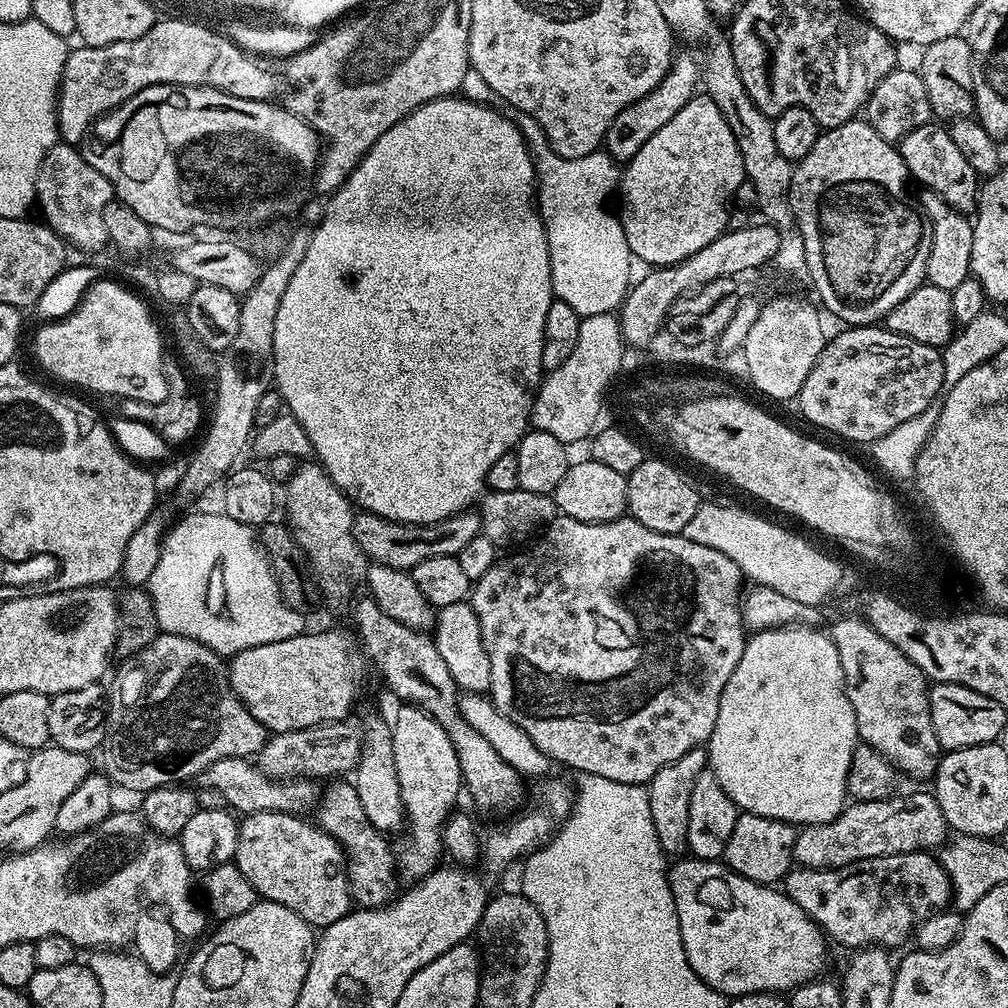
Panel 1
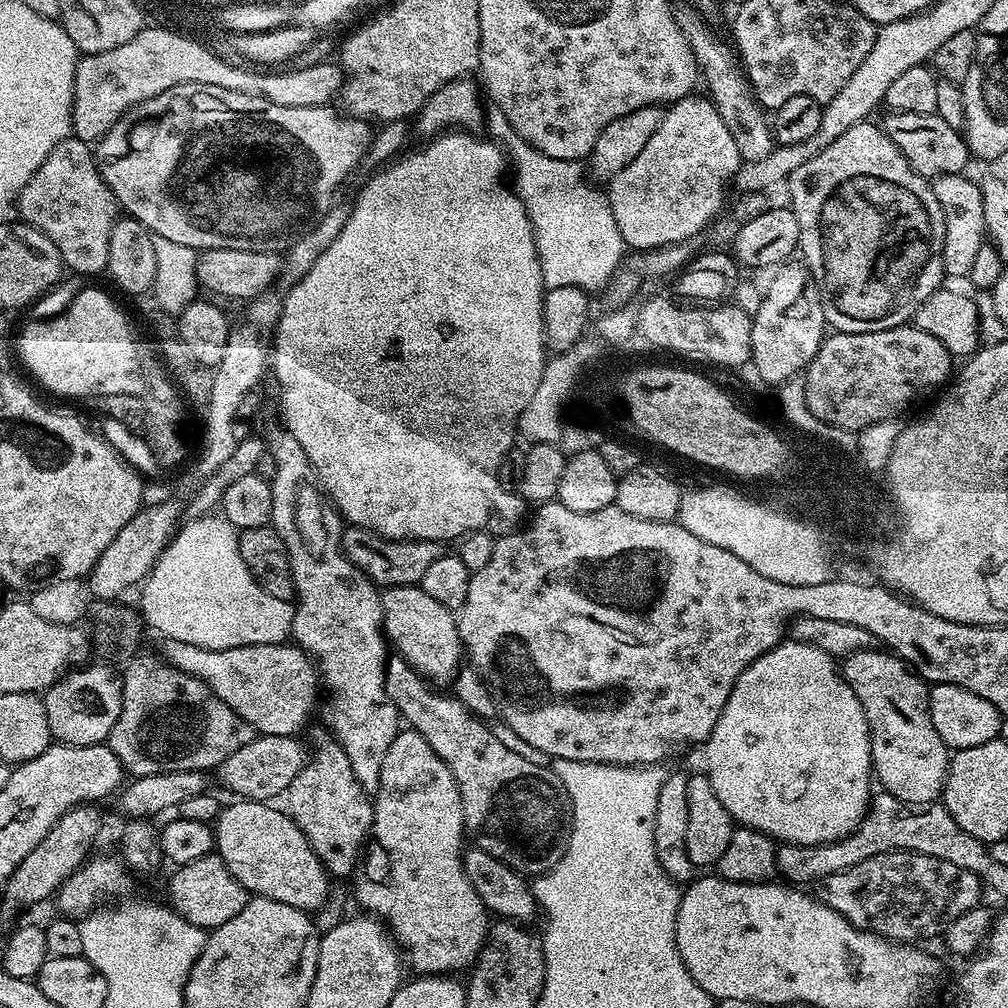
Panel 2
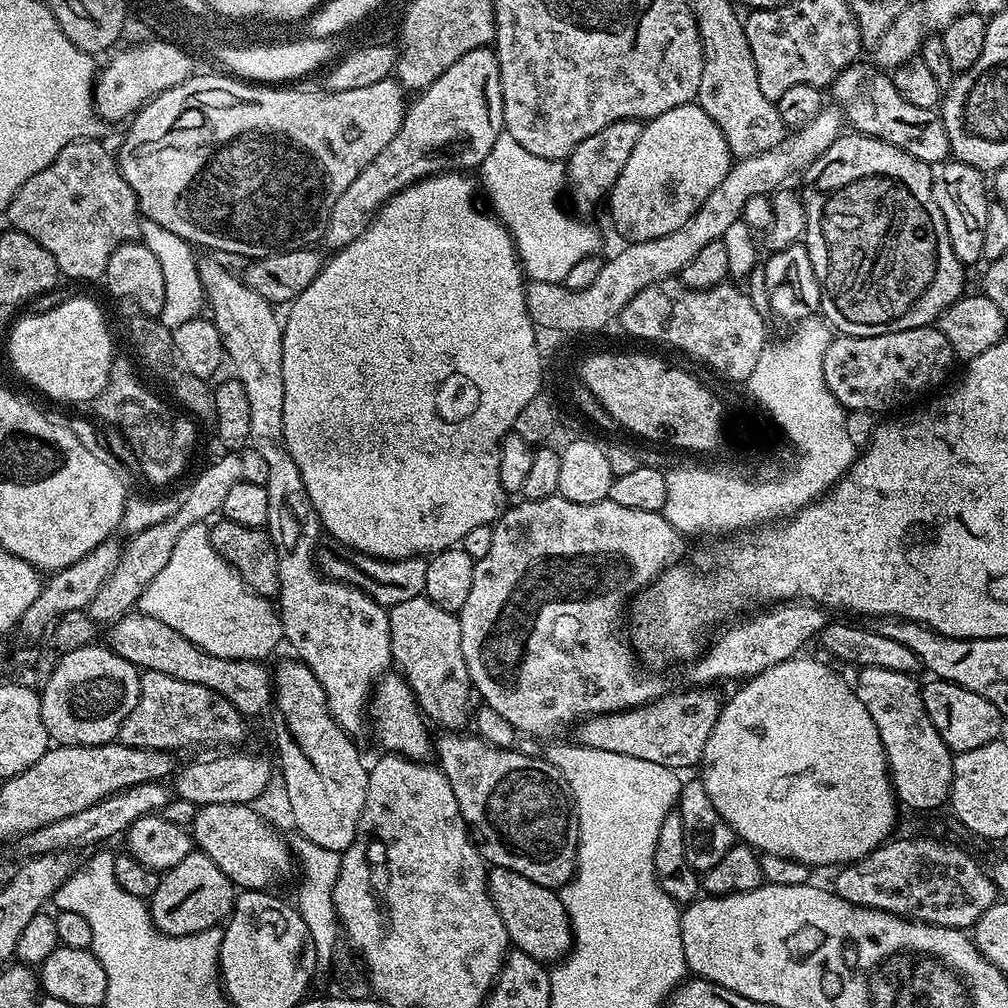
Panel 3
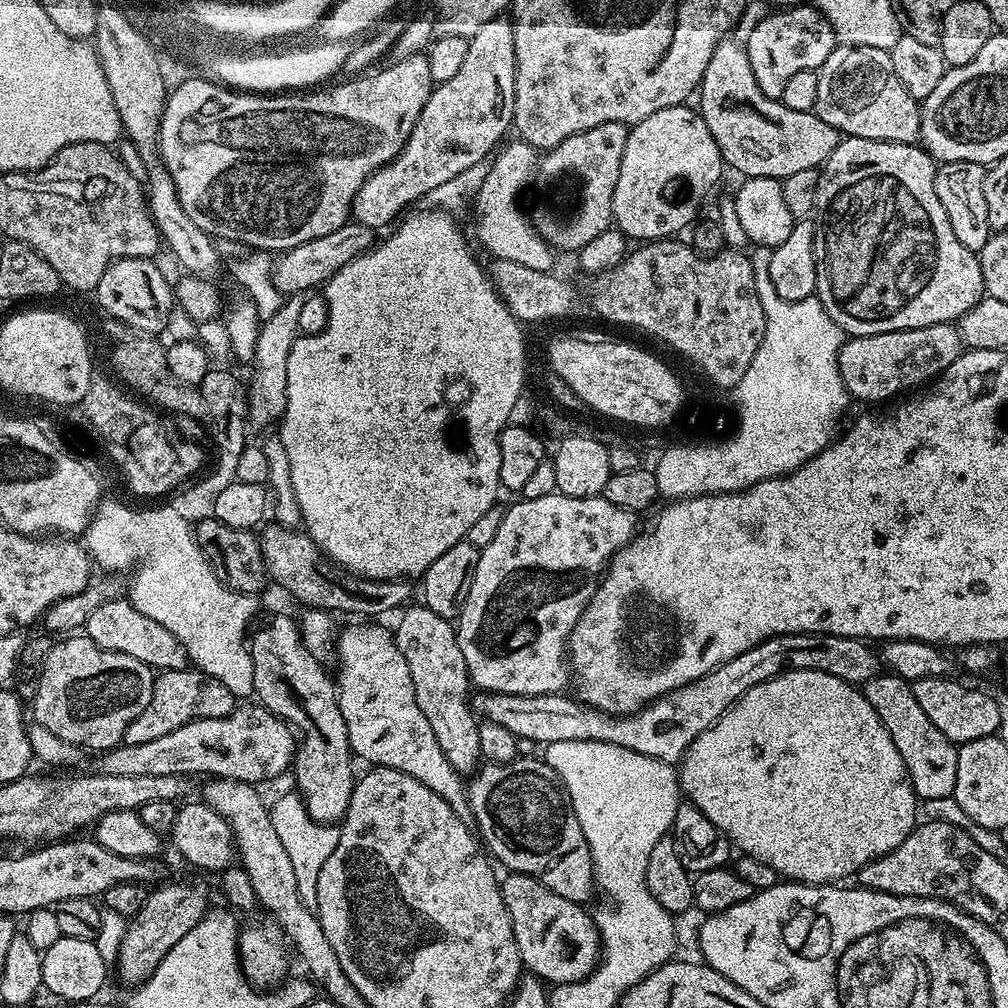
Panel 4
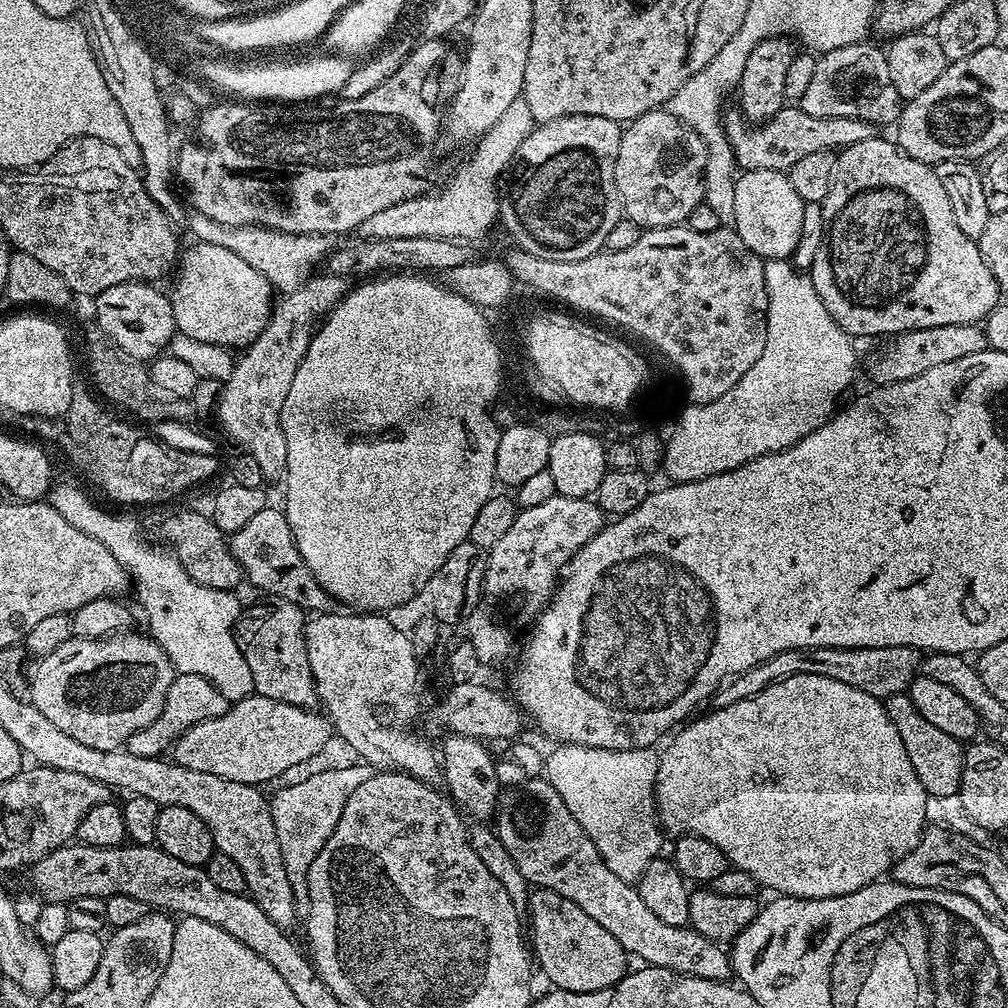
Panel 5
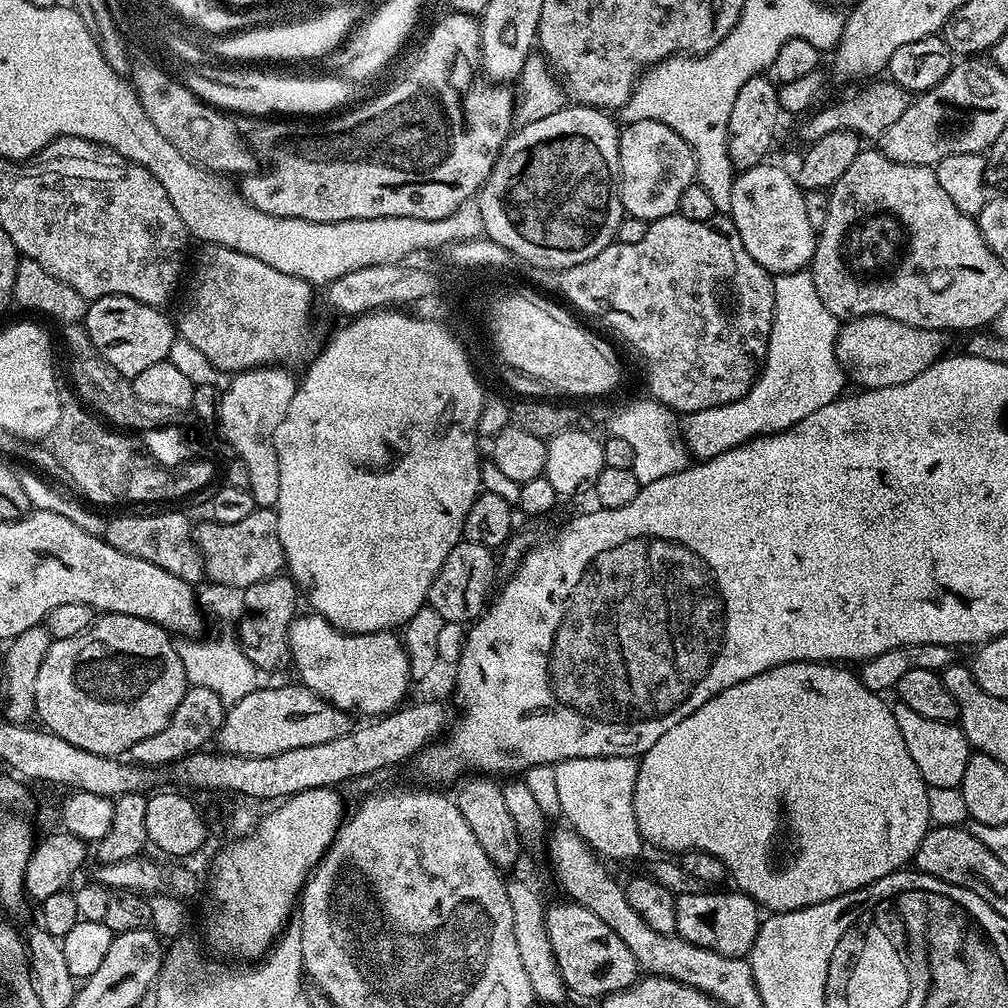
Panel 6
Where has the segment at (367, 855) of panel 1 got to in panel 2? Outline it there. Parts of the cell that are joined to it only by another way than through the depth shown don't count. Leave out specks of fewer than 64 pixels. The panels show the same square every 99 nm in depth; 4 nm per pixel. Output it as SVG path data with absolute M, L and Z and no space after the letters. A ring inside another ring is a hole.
M335 739L320 740L316 749L311 749L303 770L290 782L286 793L286 811L292 817L292 821L302 830L302 834L310 842L314 854L324 863L333 877L351 877L357 871L358 861L362 856L362 849L369 839L372 831L372 805L369 793L354 778L354 769L350 766L350 758L346 758L346 750Z

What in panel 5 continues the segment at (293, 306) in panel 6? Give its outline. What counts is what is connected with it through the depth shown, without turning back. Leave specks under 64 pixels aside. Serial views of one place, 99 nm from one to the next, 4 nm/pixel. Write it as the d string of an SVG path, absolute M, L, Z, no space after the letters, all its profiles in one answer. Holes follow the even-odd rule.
M192 242L188 249L181 251L178 256L178 263L174 269L174 277L176 281L172 284L172 292L170 291L170 299L172 309L174 310L174 322L179 335L186 338L198 338L198 342L210 342L214 346L222 346L229 350L243 350L248 345L253 344L268 325L268 320L272 317L274 309L274 289L272 283L262 274L258 274L258 270L254 270L254 266L250 266L250 262L238 258L238 254L234 254L234 250L226 250L226 246L214 246L214 242Z

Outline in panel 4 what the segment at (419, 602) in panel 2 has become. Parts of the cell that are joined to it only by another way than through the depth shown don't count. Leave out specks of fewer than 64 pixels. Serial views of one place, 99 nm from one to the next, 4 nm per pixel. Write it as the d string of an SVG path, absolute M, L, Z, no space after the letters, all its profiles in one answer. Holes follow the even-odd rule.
M417 606L403 609L404 617L394 628L396 645L410 666L410 678L414 682L414 698L418 698L418 710L426 714L438 746L446 754L450 766L461 774L472 774L481 767L482 757L478 730L481 721L470 703L470 681L466 658L462 658L462 646L458 646L453 621L434 614L434 610Z

